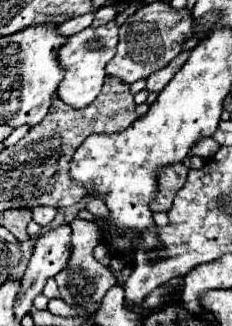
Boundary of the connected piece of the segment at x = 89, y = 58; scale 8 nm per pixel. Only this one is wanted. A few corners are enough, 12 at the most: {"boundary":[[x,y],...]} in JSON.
{"boundary":[[112,21],[70,35],[58,51],[56,95],[82,109],[96,99],[116,55]]}

